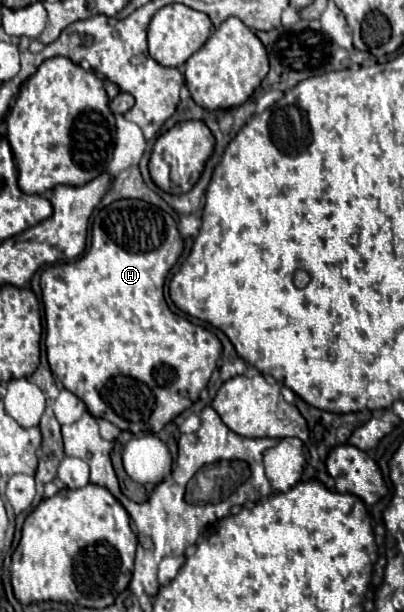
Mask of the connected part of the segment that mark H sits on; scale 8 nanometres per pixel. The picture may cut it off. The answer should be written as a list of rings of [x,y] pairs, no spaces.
[[[120,199],[104,207],[92,223],[90,251],[68,263],[42,271],[42,299],[46,317],[46,353],[56,379],[80,397],[94,417],[108,419],[134,435],[158,433],[166,423],[192,407],[210,381],[222,355],[220,339],[174,315],[164,301],[164,281],[184,249],[172,215],[142,199]]]

